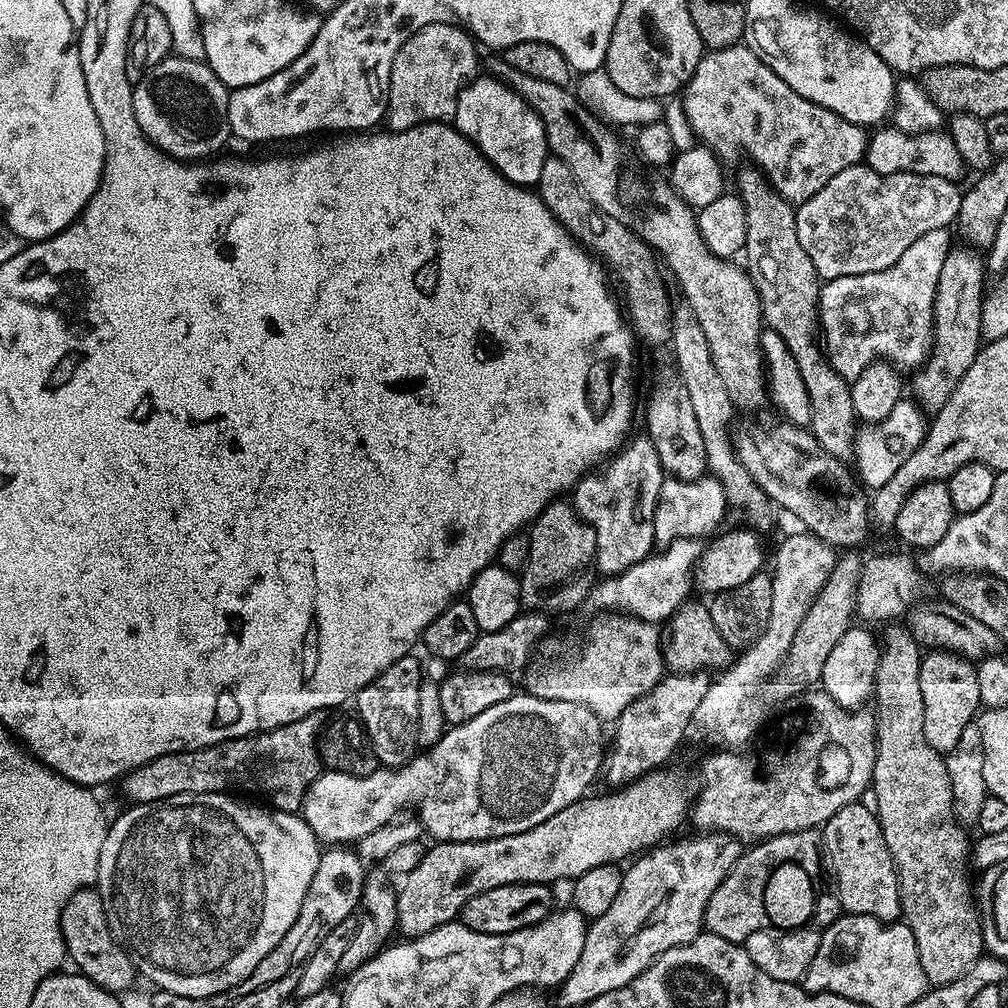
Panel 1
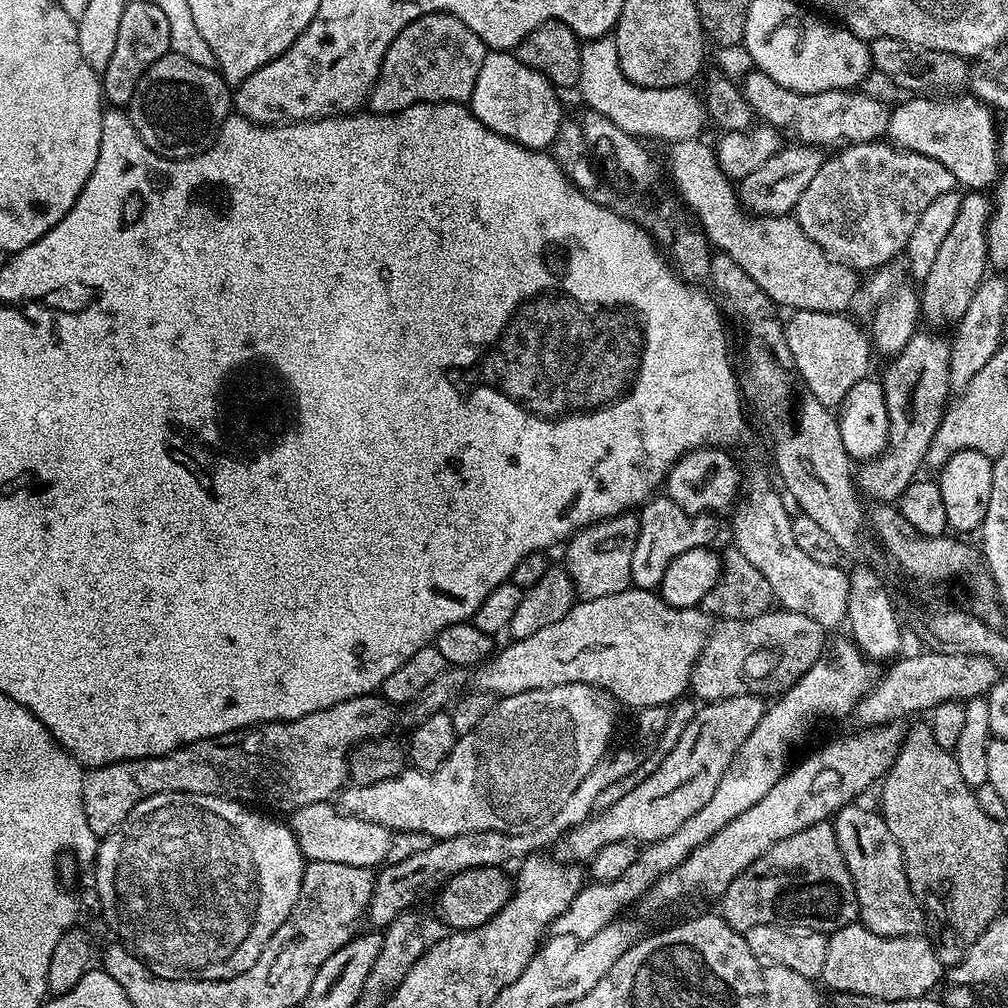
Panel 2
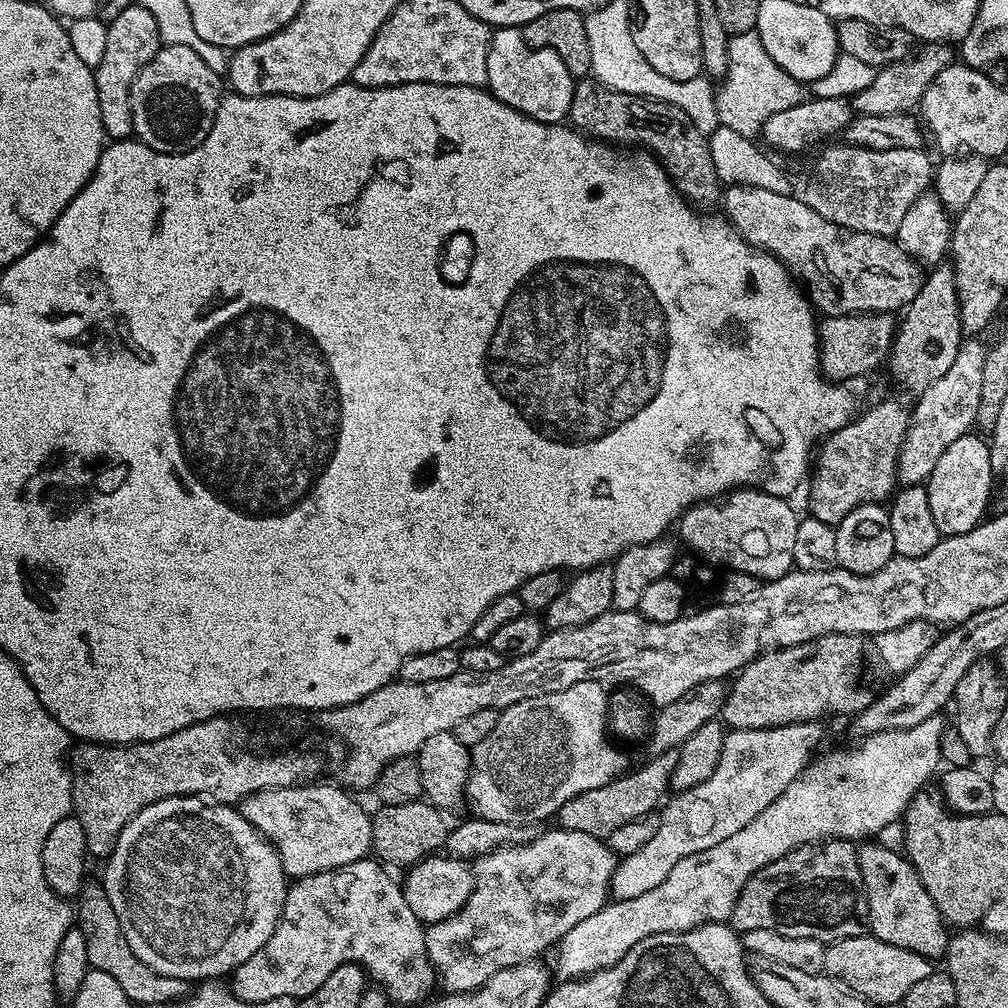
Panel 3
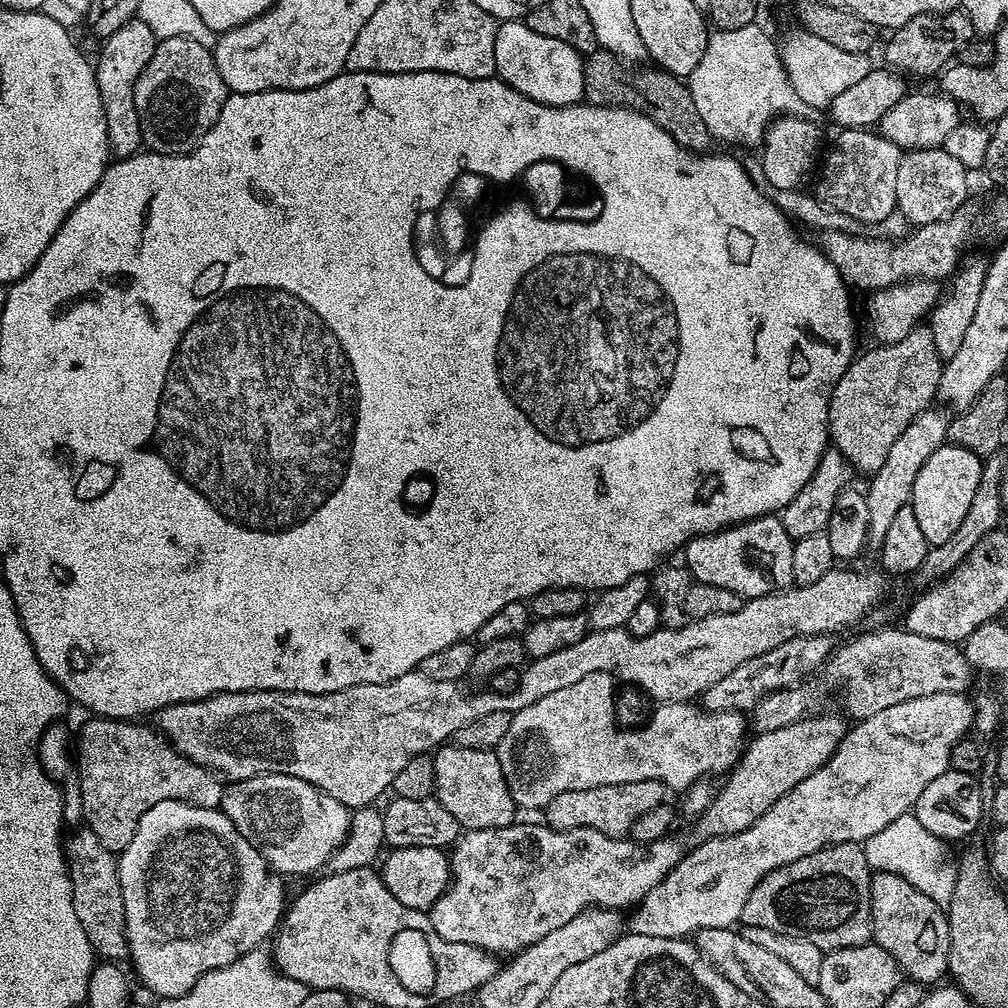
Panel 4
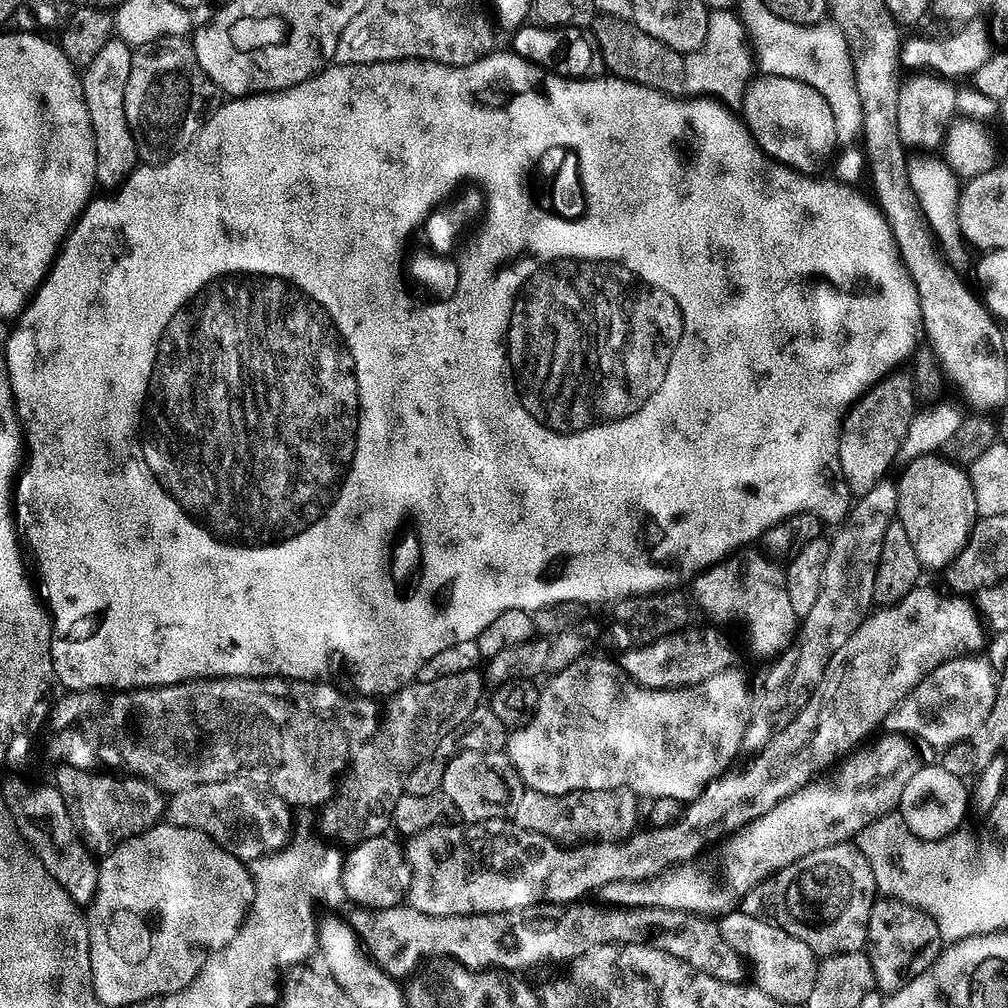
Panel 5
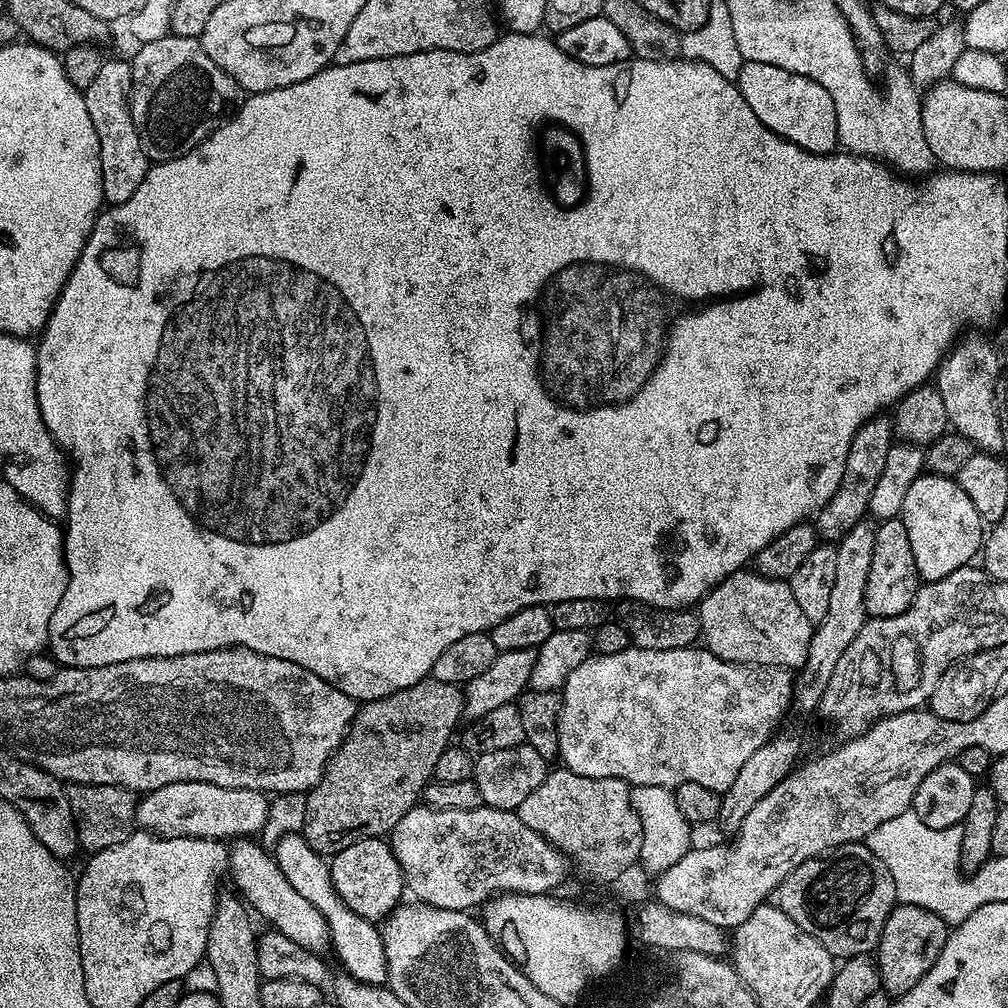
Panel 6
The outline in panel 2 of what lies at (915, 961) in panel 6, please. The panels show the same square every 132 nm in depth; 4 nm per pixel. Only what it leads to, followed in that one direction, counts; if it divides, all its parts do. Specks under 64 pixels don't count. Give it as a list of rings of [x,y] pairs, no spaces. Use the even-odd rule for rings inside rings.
[[[856,802],[848,804],[834,817],[838,846],[858,894],[859,923],[879,936],[919,936],[925,931],[926,921],[920,903],[910,890],[902,850],[894,842],[894,834],[890,834],[883,815],[860,806]]]

